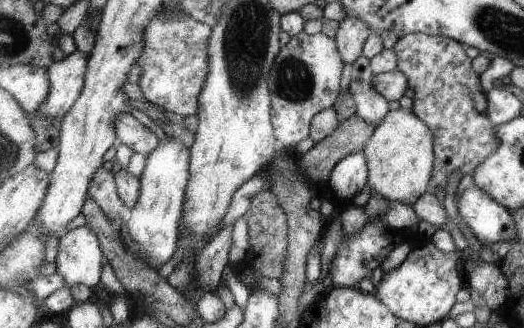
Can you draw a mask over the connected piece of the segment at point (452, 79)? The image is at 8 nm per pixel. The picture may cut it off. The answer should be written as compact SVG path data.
M409 33L398 38L392 49L398 56L397 69L409 77L410 88L415 92L411 111L428 123L436 138L436 161L428 187L432 192L437 188L445 188L449 184L449 176L457 170L463 175L474 176L480 164L496 152L501 141L496 135L497 124L494 125L489 118L490 106L487 92L482 85L482 76L474 69L473 59L467 56L464 44L451 37Z

